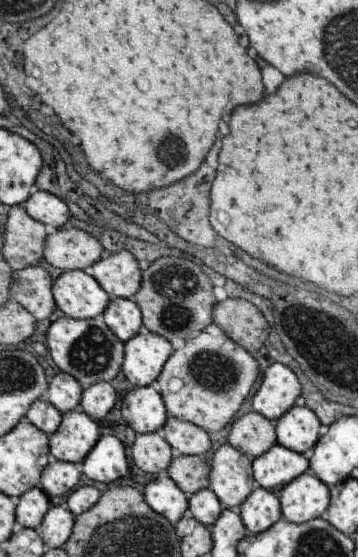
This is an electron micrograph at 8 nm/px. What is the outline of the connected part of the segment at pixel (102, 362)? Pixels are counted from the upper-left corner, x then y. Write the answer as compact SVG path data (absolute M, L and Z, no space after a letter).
M101 314L86 320L61 317L50 325L46 336L47 340L39 348L49 350L60 371L77 378L83 389L97 382L112 383L122 374L124 342L107 327Z

